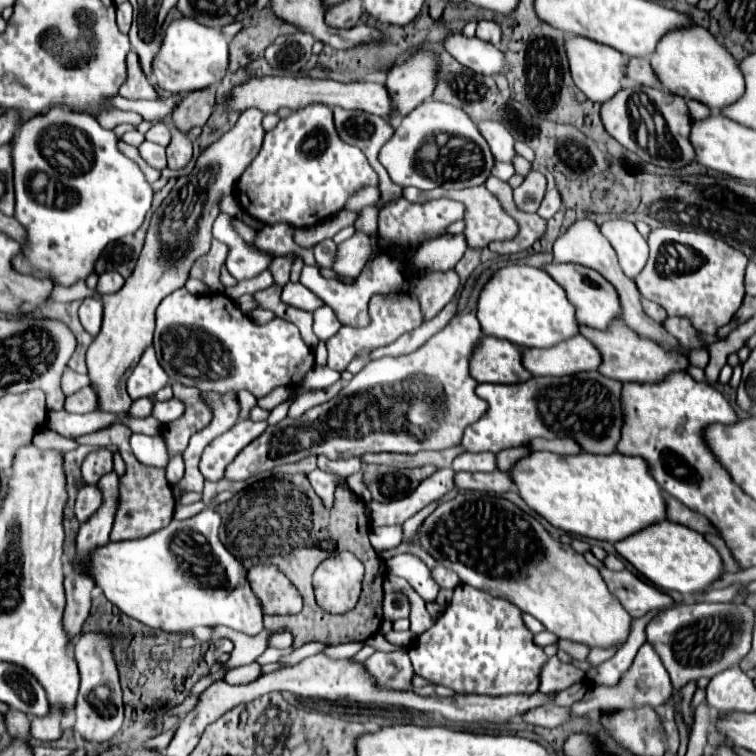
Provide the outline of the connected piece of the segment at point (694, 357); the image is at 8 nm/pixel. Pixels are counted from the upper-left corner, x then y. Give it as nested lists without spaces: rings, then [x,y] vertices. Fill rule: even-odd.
[[[707,349],[691,350],[690,356],[688,356],[690,364],[692,364],[692,366],[704,369],[709,362],[709,353],[706,350]]]

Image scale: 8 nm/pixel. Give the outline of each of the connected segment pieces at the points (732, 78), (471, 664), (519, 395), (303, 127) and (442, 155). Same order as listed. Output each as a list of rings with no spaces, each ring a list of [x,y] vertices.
[[[702,26],[666,32],[666,36],[662,36],[662,40],[658,42],[654,56],[650,56],[650,64],[654,72],[658,72],[658,80],[666,90],[686,100],[698,100],[706,104],[712,112],[722,110],[744,94],[744,78],[738,68],[738,62]]]
[[[458,584],[450,604],[438,616],[436,624],[424,634],[416,636],[410,644],[410,660],[414,672],[432,684],[442,684],[452,688],[458,694],[486,694],[486,696],[506,696],[506,694],[532,694],[538,690],[540,672],[546,664],[548,656],[544,648],[534,644],[534,634],[526,628],[522,620],[522,612],[518,606],[508,600],[494,598],[488,592],[476,590],[468,584]]]
[[[596,370],[572,376],[540,376],[522,384],[478,384],[476,394],[488,402],[486,414],[470,424],[462,444],[468,452],[500,452],[528,444],[534,438],[572,438],[584,452],[612,454],[620,440],[622,384]]]
[[[312,104],[302,110],[296,110],[292,116],[280,120],[280,124],[274,130],[266,132],[262,150],[238,180],[236,198],[242,210],[254,216],[256,220],[260,220],[262,224],[272,226],[284,222],[294,228],[304,228],[304,226],[314,226],[330,218],[332,214],[340,212],[346,200],[364,184],[378,186],[378,174],[368,164],[362,150],[338,138],[332,120],[332,110],[326,108],[324,104]]]
[[[428,100],[414,108],[395,129],[378,160],[388,170],[392,182],[402,188],[414,186],[420,190],[438,186],[446,190],[480,186],[486,182],[494,166],[492,152],[470,116],[456,106],[438,100]]]

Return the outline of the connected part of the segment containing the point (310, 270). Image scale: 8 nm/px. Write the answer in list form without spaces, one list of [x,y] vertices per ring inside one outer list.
[[[372,254],[370,262],[364,266],[362,274],[356,278],[354,284],[342,284],[338,280],[324,278],[316,266],[304,266],[299,282],[302,282],[306,288],[310,288],[316,296],[320,296],[334,310],[334,314],[342,322],[342,326],[356,326],[356,328],[364,328],[366,322],[370,320],[368,318],[368,300],[374,294],[406,290],[410,284],[402,272],[402,266],[386,254]]]

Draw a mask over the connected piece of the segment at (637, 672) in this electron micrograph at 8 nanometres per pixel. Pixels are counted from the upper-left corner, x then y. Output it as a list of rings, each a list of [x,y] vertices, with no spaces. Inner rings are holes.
[[[644,644],[638,650],[626,676],[622,676],[622,684],[616,684],[614,688],[606,688],[606,686],[590,688],[586,692],[584,700],[580,700],[572,706],[572,718],[584,716],[584,714],[594,714],[596,710],[608,712],[608,710],[618,710],[618,708],[642,708],[642,706],[658,708],[658,706],[664,706],[672,698],[672,692],[674,690],[670,684],[670,676],[666,672],[662,660],[658,658],[658,654],[654,652],[654,648],[650,644]]]

